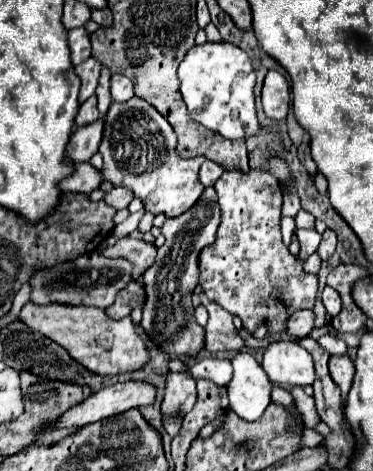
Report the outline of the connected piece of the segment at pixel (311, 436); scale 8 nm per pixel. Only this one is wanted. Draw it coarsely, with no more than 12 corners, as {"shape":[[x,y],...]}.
{"shape":[[305,428],[299,448],[315,448],[321,442],[321,434]]}

